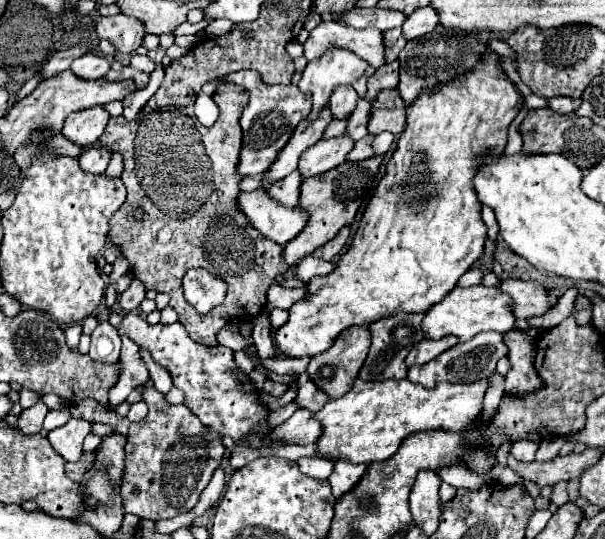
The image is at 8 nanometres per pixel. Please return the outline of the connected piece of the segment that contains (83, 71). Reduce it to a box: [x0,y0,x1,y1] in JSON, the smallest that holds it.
[70,53,110,79]

